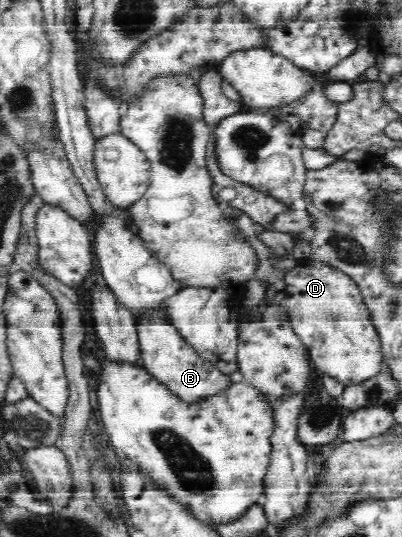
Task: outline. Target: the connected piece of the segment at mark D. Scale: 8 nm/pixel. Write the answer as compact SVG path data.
M306 259L299 261L298 265L290 269L284 277L284 283L285 298L280 301L279 306L288 310L292 319L292 328L304 341L305 347L308 347L308 353L312 357L316 370L336 378L345 386L364 383L386 371L378 332L370 321L359 287L351 280L351 277L333 267Z

